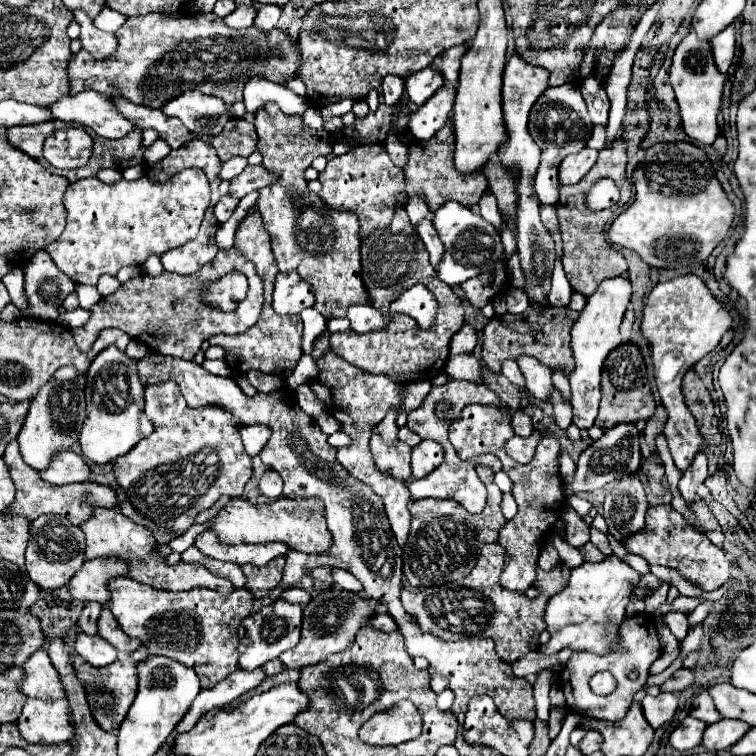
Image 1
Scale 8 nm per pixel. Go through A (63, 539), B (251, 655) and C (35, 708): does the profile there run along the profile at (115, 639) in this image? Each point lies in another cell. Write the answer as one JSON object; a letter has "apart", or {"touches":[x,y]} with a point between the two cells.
{"A":"apart","B":"apart","C":"apart"}

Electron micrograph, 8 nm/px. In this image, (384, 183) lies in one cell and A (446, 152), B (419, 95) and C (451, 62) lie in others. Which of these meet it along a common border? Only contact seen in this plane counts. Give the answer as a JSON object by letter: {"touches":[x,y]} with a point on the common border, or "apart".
{"A":{"touches":[403,181]},"B":"apart","C":"apart"}

